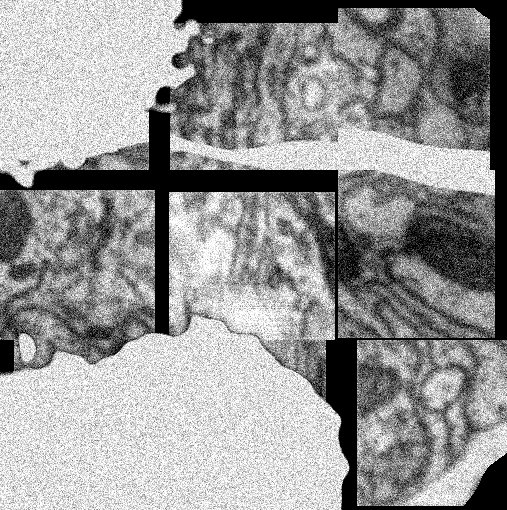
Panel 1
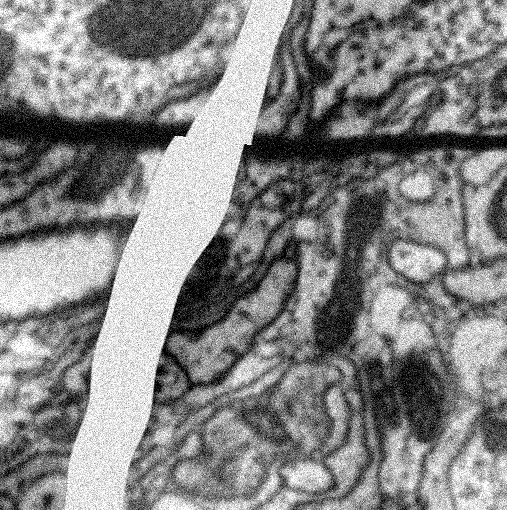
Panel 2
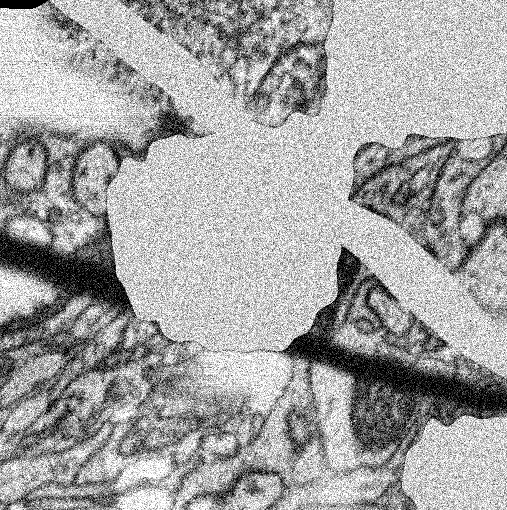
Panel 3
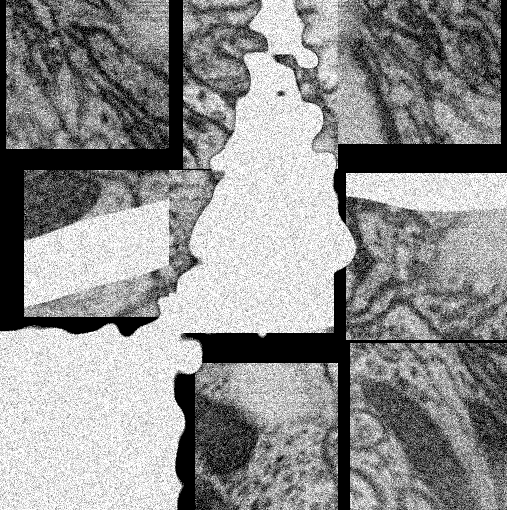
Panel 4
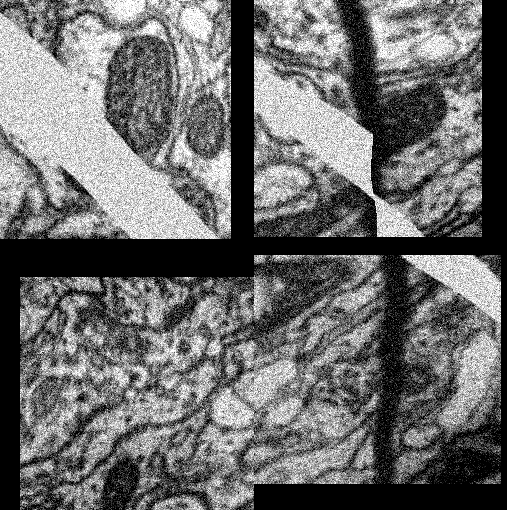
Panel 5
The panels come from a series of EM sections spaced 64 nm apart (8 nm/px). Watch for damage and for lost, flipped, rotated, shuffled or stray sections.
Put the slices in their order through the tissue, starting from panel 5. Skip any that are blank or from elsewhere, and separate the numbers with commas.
5, 3, 4, 1, 2

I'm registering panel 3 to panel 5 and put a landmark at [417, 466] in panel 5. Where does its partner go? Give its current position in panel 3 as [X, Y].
[210, 472]

